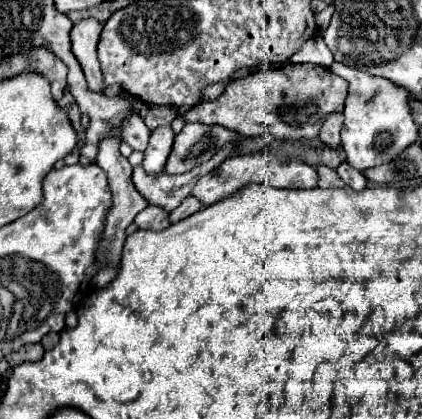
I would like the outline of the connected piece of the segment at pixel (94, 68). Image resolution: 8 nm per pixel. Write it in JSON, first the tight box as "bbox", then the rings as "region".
{"bbox":[70,17,104,93],"region":[[[94,17],[80,19],[78,23],[74,23],[74,27],[70,31],[72,53],[78,59],[78,63],[82,65],[88,87],[92,91],[98,91],[98,93],[102,93],[102,89],[104,89],[100,63],[98,63],[98,57],[96,57],[96,45],[98,45],[100,31],[102,31],[102,23]]]}

